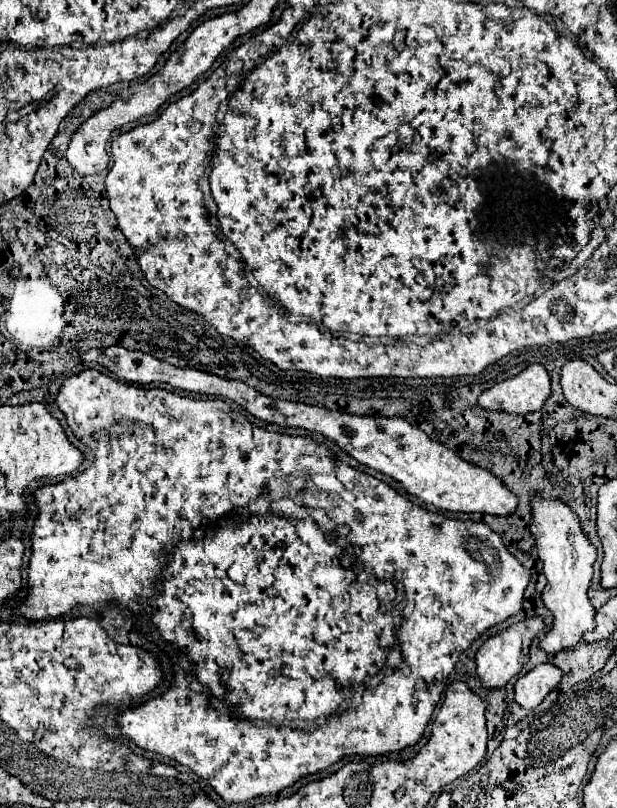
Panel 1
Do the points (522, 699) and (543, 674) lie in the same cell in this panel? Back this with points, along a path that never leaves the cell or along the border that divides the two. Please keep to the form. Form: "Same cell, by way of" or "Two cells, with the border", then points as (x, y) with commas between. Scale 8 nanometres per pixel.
Same cell, by way of (534, 687)

